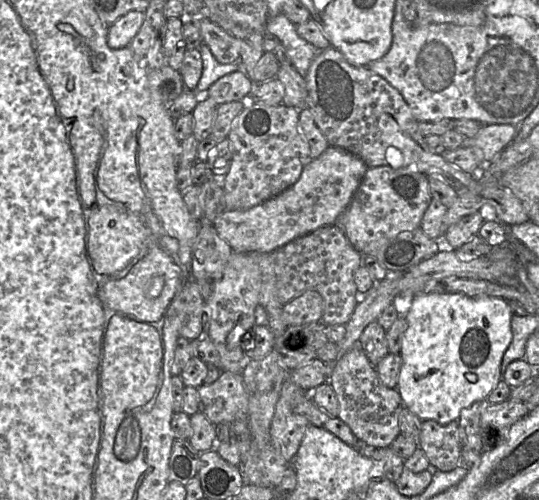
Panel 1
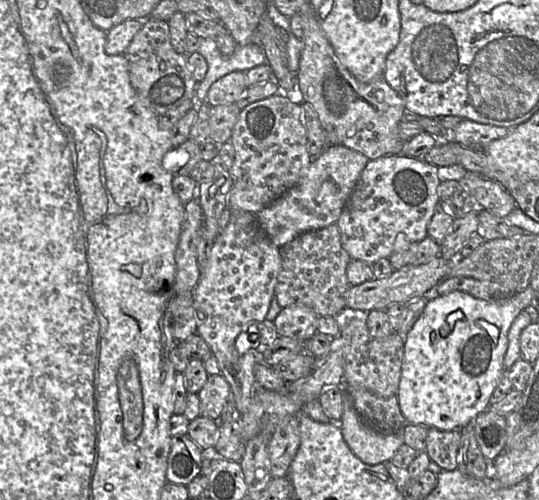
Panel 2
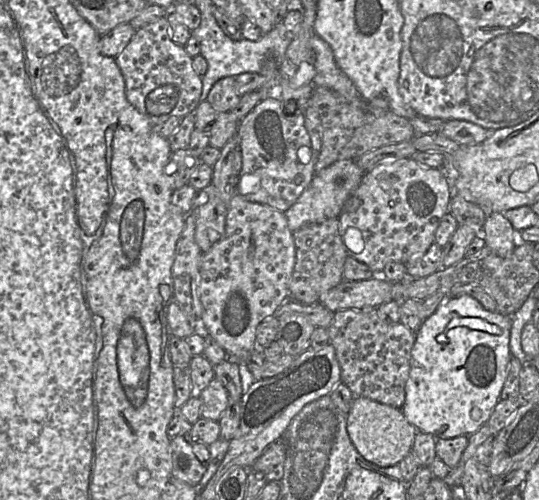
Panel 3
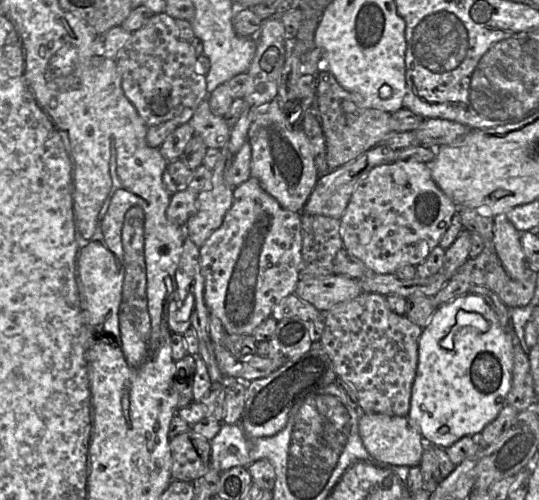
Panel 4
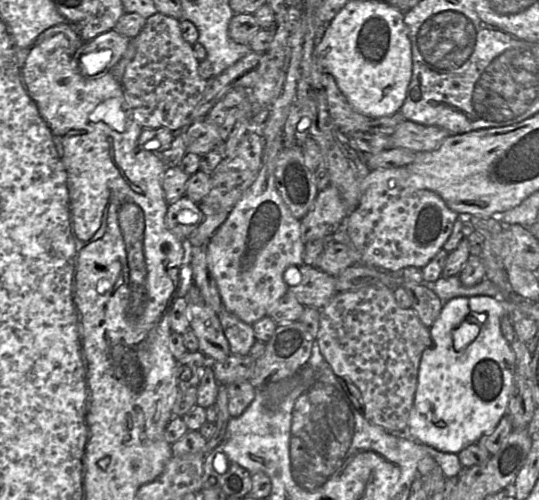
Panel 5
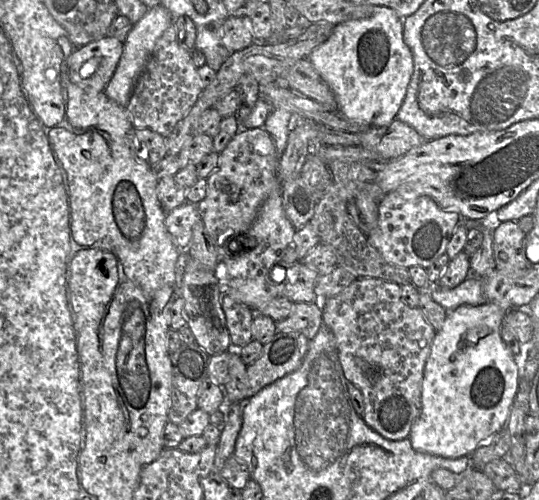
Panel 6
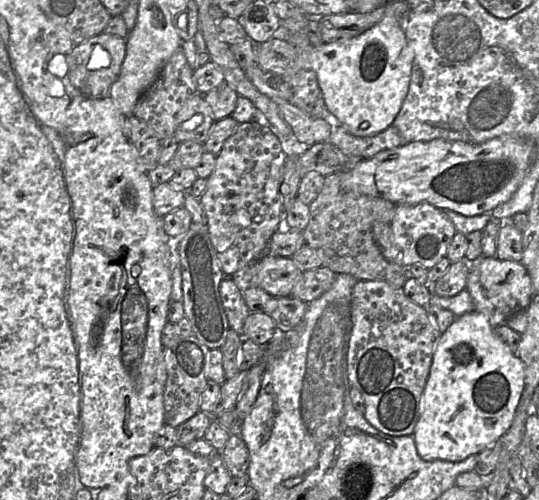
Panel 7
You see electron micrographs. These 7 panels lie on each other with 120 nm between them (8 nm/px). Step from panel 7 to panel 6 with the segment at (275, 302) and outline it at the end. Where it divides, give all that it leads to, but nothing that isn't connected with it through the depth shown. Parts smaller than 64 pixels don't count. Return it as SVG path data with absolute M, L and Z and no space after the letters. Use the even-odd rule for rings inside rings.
M296 302L290 315L276 322L277 332L297 331L309 340L315 337L322 324L322 307L319 302Z

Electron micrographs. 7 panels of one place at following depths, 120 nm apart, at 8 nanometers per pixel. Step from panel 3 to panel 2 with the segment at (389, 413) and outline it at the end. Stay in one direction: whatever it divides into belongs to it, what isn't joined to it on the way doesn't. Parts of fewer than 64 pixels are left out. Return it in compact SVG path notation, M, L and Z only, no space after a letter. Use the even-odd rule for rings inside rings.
M346 392L339 426L351 451L368 465L391 461L400 446L404 444L401 432L383 433L364 423L354 407L352 397Z

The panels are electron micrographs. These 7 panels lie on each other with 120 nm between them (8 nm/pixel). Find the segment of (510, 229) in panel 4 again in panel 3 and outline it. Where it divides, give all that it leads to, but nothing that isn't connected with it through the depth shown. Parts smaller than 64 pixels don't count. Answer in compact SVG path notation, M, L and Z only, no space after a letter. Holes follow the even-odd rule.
M499 212L487 215L480 233L486 246L502 258L509 257L514 248L521 243L519 232Z

